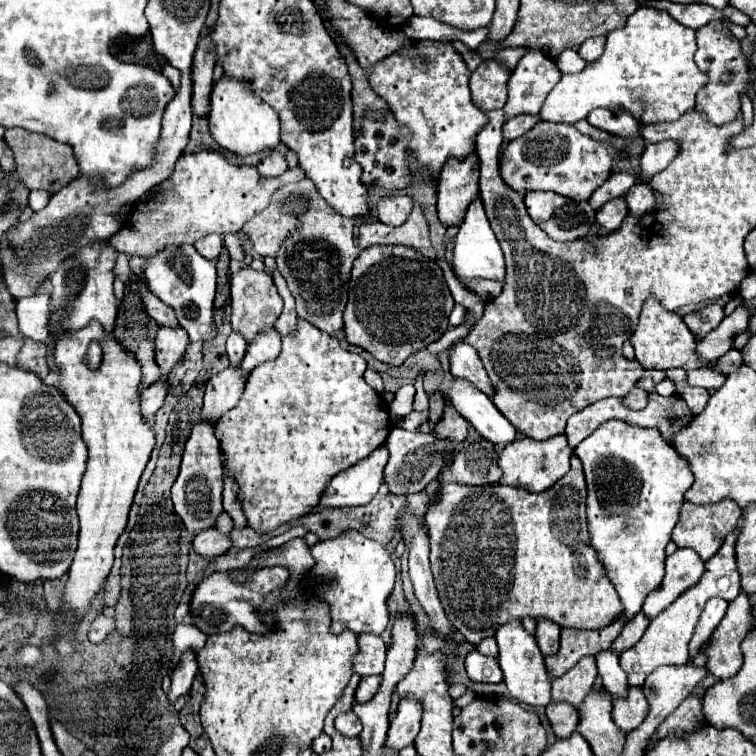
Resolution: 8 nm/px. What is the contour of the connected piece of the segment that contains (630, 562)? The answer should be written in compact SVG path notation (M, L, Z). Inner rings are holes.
M612 419L600 425L590 437L586 437L576 449L574 455L582 461L586 473L586 513L588 513L588 531L590 543L598 553L600 563L606 569L608 579L616 587L616 593L622 599L624 615L632 619L640 609L650 591L654 591L664 577L664 549L670 541L672 529L678 523L680 505L684 503L684 493L690 489L694 477L688 461L684 461L676 449L662 439L658 429L634 427L626 421Z

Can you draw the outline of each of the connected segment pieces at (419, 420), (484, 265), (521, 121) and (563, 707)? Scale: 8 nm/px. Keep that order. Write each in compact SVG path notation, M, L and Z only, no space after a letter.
M412 411L410 415L406 415L406 417L400 419L398 427L406 429L406 431L416 431L426 419L428 419L428 413L416 413L416 411Z
M476 195L476 199L472 201L472 205L466 211L464 223L460 225L460 231L456 235L456 245L454 245L454 257L450 261L456 277L460 281L470 281L470 279L492 279L492 281L506 281L506 263L504 263L504 255L502 249L498 245L498 239L494 235L494 231L490 229L490 223L486 219L484 213L484 205L480 201L480 195Z
M518 115L518 117L512 117L506 121L504 125L504 137L506 139L516 139L524 133L528 133L532 129L532 125L540 123L540 115Z
M548 703L546 715L558 739L568 737L579 723L579 713L568 703Z

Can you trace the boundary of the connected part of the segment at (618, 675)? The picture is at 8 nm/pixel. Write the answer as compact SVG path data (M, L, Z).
M600 651L596 655L596 663L598 663L598 673L602 677L604 689L616 697L624 697L628 695L630 683L628 683L628 675L622 671L616 653L612 651Z

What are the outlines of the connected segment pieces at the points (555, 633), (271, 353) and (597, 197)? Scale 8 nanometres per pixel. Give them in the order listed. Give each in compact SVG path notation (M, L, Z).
M538 619L536 643L538 643L542 655L554 655L558 651L558 643L560 643L560 627L552 621Z
M274 327L268 329L266 333L260 333L256 337L256 341L248 345L248 351L242 359L240 367L242 367L244 375L250 375L252 369L260 367L264 361L274 361L280 355L280 345L282 345L282 341Z
M612 173L610 179L600 189L596 189L596 193L590 197L588 203L598 211L606 201L624 197L634 183L636 183L636 177L632 177L630 173Z

